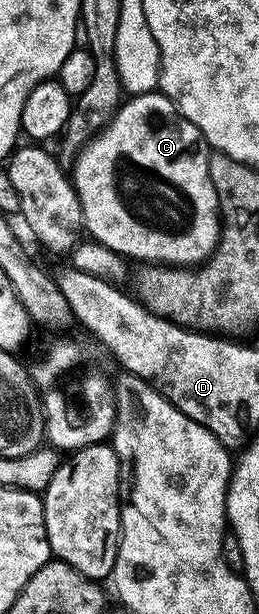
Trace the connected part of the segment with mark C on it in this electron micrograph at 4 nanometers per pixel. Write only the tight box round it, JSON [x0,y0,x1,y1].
[73,92,221,266]

